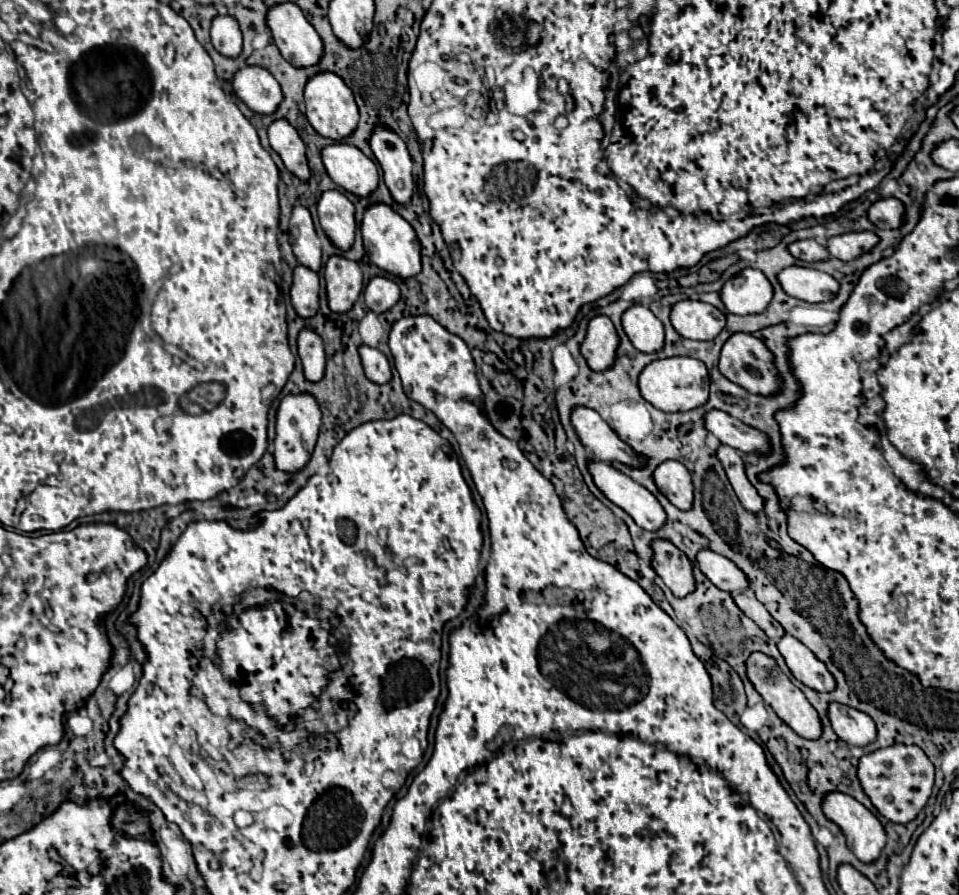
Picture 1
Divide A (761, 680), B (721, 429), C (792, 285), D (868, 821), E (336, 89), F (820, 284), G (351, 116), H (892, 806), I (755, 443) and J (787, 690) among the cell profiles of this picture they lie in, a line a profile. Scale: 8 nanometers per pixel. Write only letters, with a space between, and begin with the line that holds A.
A J
B I
C F
D
E G
H

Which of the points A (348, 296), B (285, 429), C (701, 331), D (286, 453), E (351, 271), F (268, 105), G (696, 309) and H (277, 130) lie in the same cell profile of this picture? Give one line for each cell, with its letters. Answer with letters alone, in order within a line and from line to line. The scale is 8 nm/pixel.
A E
B D
C G
F
H

